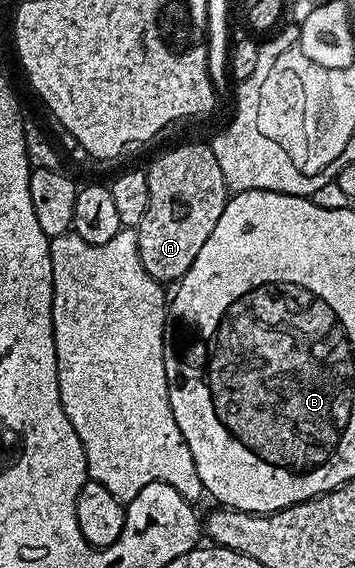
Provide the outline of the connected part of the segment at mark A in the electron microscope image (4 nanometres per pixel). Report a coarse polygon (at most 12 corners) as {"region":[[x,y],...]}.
{"region":[[208,143],[176,145],[146,172],[142,267],[190,271],[230,190]]}

